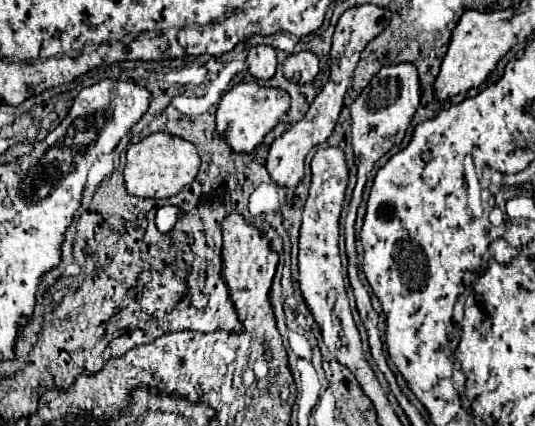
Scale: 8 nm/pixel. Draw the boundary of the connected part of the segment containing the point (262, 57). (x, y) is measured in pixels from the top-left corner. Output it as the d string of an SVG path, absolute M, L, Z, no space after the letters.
M253 46L247 54L247 68L257 80L269 80L275 74L275 50L271 46Z

